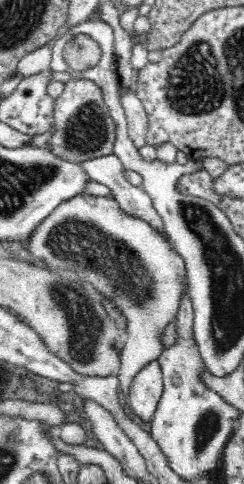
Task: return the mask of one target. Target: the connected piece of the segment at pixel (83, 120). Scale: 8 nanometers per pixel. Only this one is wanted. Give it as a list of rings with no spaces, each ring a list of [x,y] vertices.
[[[72,79],[63,84],[63,93],[55,100],[52,136],[45,145],[56,155],[79,163],[97,156],[106,156],[113,151],[115,124],[102,89],[90,79]]]

